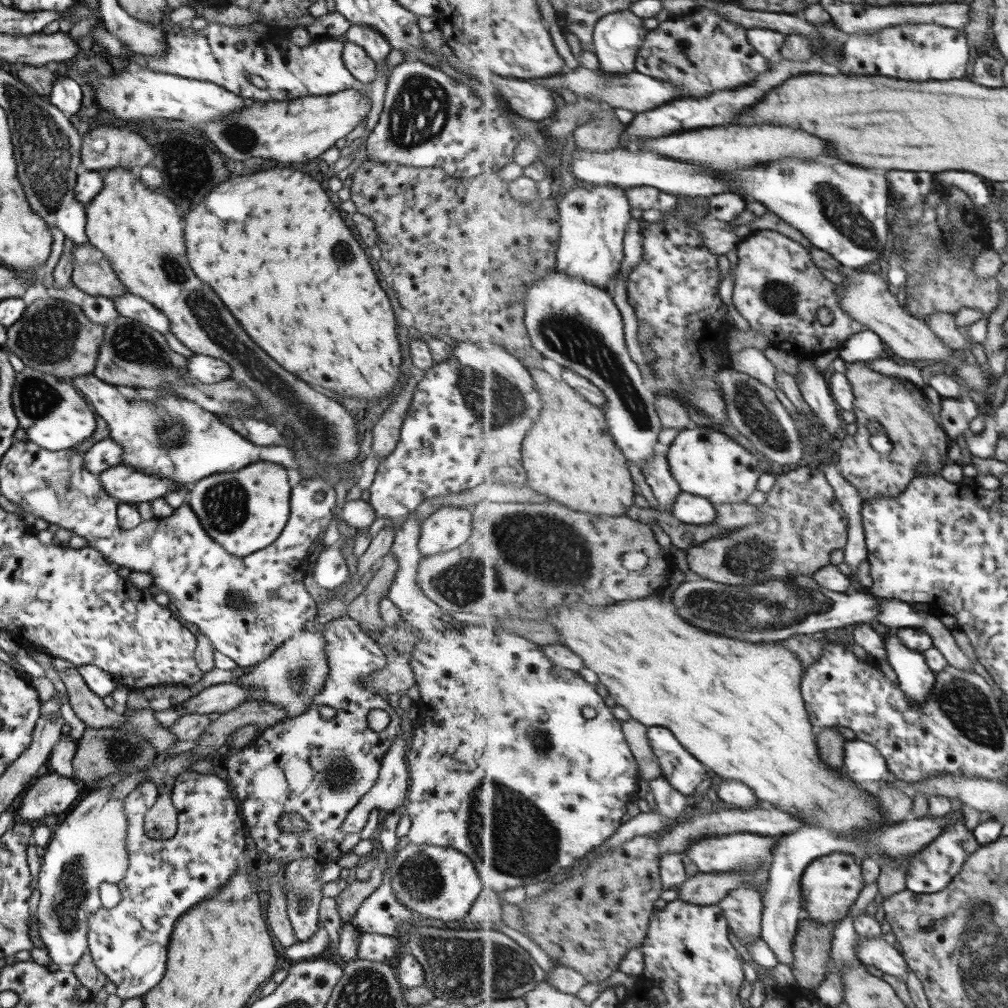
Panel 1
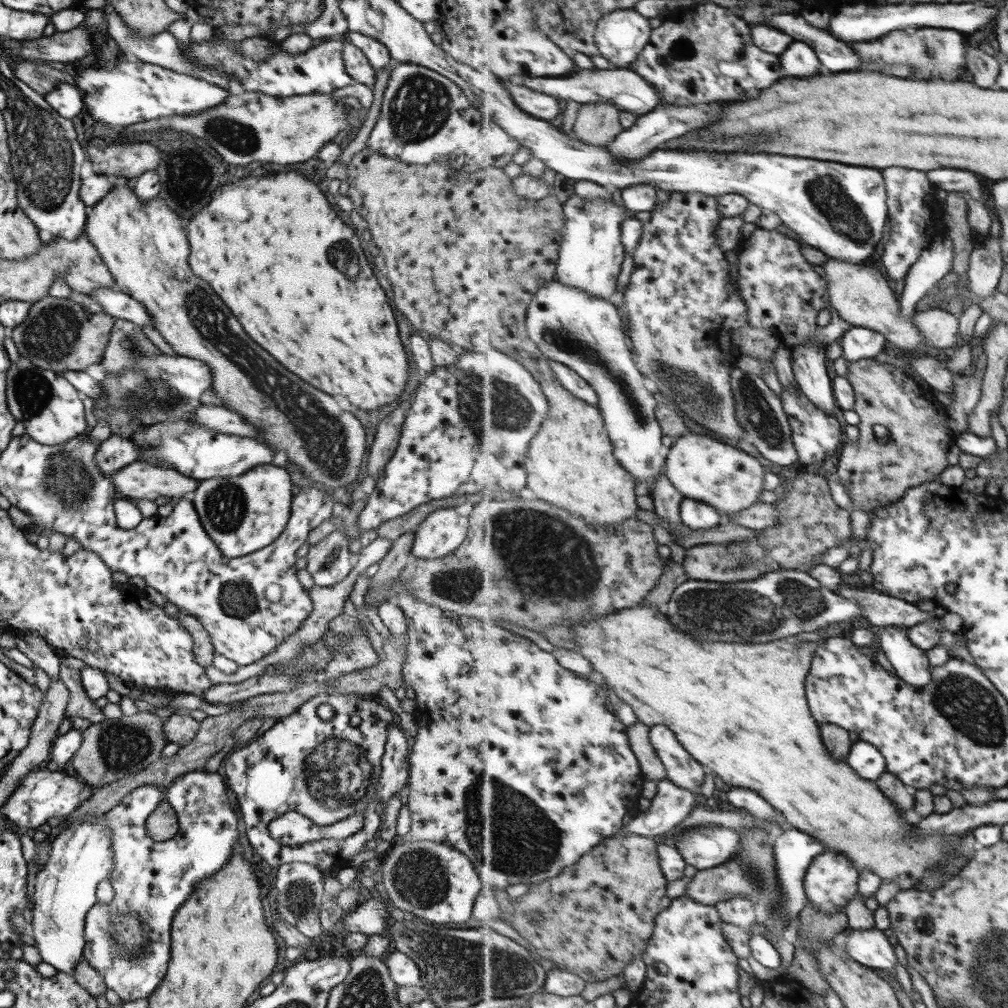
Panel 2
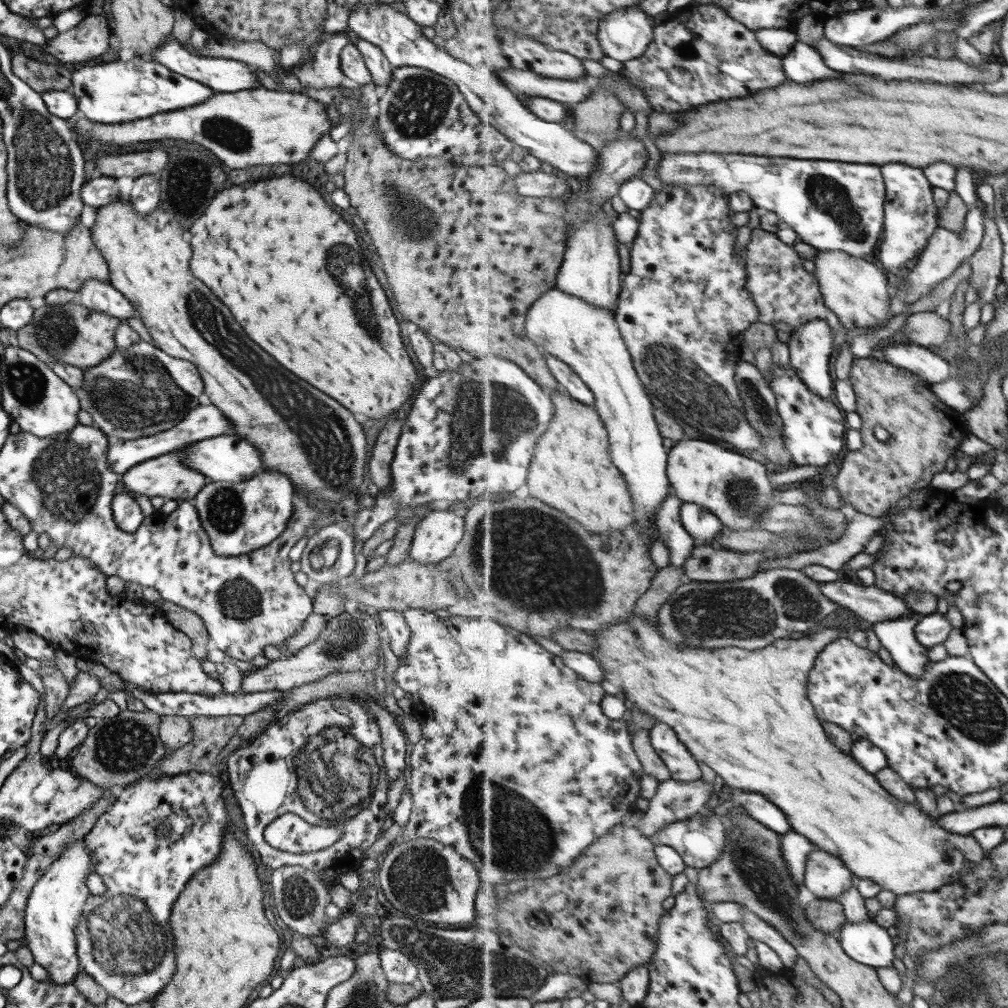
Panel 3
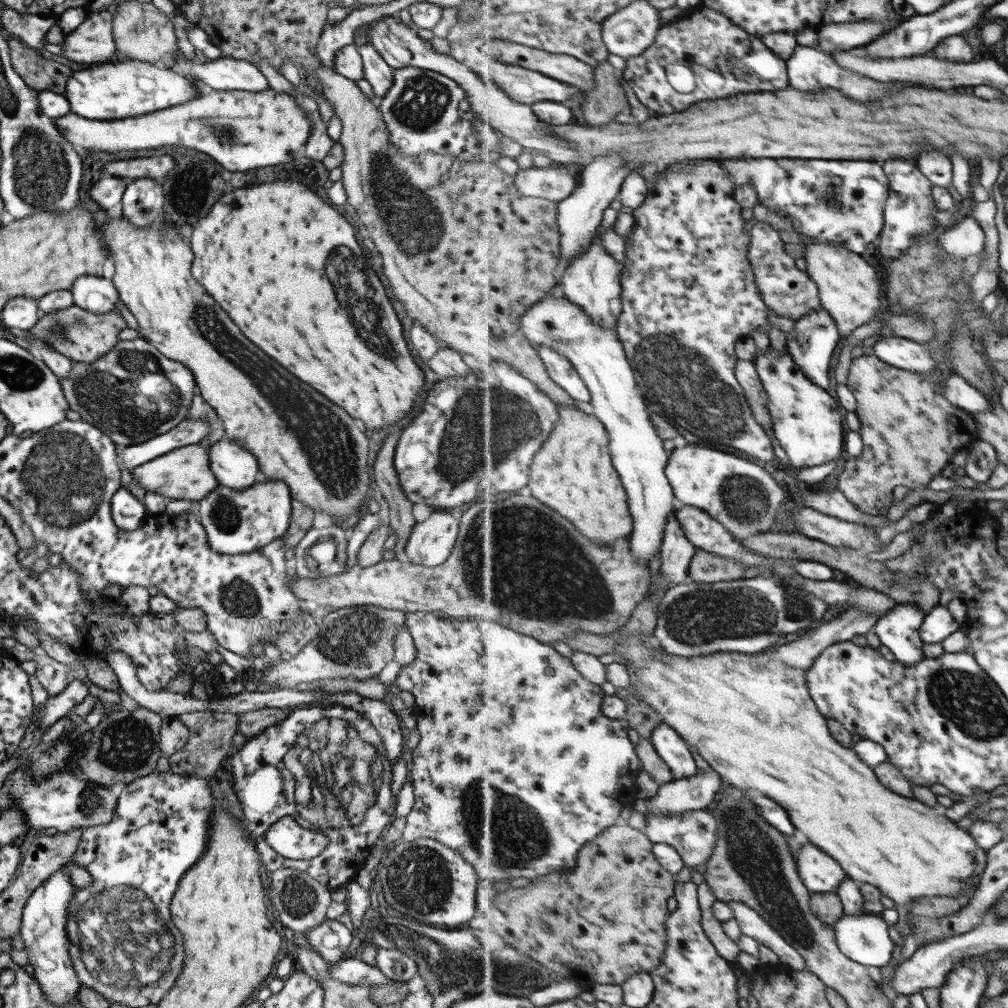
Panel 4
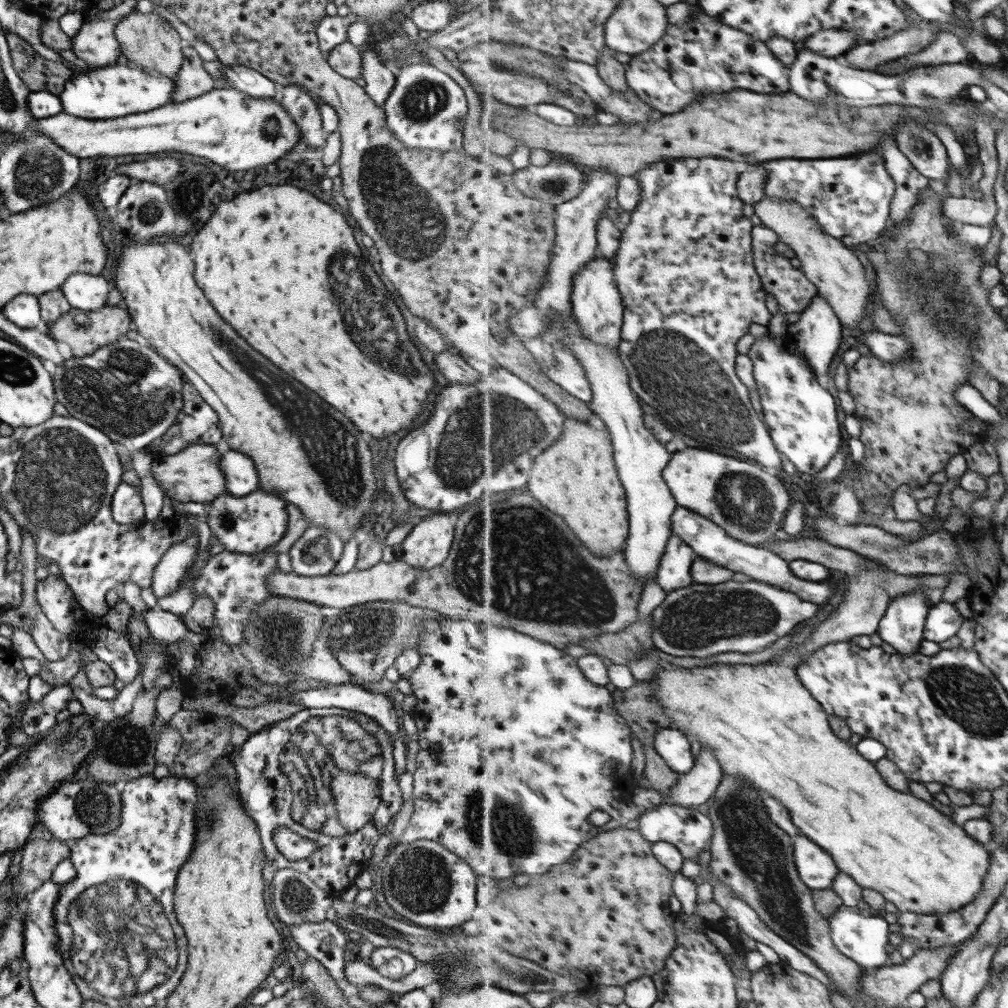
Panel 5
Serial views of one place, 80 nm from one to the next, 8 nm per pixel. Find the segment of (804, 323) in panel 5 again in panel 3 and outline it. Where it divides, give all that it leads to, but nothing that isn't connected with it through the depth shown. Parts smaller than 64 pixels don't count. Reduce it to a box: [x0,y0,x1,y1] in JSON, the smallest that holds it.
[787,318,835,400]

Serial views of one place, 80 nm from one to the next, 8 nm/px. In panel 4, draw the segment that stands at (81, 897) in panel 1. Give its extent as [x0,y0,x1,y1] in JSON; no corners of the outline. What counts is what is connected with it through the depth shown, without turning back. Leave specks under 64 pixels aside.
[17,860,80,1006]

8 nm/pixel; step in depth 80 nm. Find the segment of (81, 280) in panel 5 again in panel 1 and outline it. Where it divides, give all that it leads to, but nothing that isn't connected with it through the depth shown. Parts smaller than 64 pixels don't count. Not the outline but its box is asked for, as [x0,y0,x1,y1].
[111,294,168,334]

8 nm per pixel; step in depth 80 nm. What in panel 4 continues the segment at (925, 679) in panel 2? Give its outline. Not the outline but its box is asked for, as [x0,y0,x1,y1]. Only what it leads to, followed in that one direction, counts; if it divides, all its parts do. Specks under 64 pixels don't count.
[873,603,926,666]

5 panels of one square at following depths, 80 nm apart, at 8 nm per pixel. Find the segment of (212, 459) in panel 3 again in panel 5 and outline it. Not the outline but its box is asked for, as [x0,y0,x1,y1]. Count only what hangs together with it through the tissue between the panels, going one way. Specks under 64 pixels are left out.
[218,450,258,498]

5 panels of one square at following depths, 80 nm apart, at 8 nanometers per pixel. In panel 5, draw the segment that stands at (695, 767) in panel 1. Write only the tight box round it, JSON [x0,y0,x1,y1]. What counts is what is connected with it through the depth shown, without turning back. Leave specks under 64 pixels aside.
[654,728,697,775]

